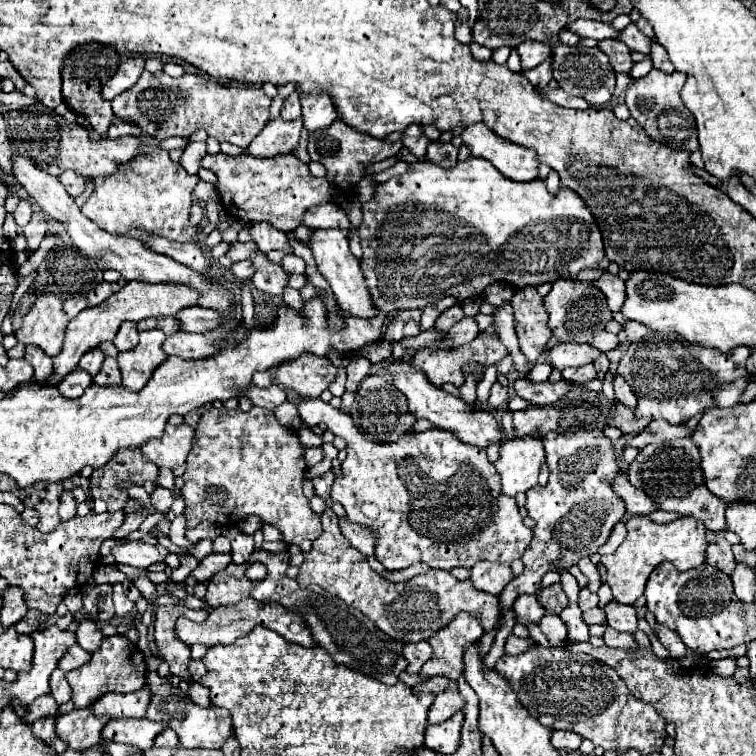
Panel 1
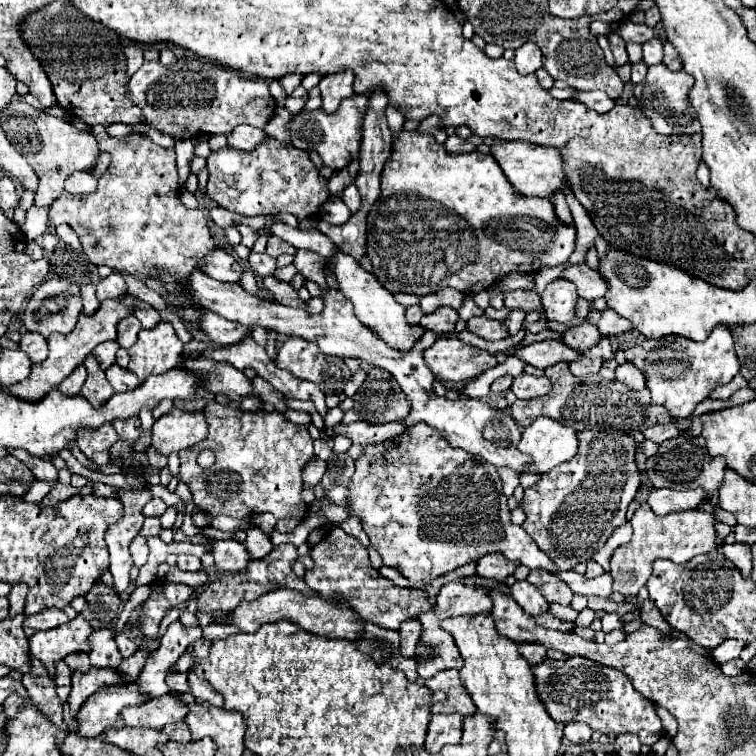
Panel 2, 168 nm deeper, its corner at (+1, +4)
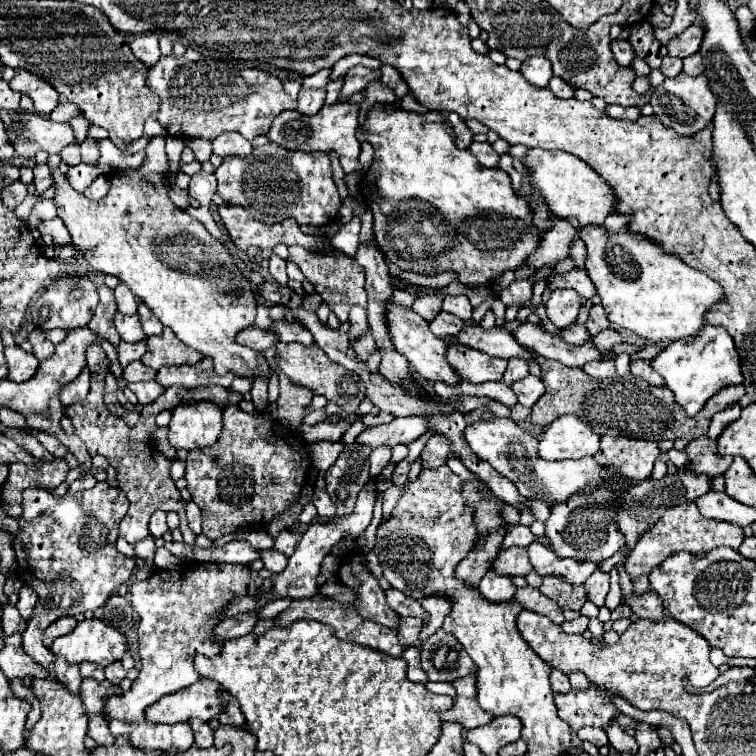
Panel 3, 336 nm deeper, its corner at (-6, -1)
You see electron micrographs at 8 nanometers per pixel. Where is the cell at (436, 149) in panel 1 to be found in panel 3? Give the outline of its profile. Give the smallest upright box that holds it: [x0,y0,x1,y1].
[469,142,499,166]

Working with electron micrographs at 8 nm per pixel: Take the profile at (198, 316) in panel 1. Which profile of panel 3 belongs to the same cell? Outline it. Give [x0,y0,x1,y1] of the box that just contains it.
[235,326,279,352]

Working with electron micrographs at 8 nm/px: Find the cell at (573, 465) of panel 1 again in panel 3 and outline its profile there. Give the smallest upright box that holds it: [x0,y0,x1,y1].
[541,436,659,564]

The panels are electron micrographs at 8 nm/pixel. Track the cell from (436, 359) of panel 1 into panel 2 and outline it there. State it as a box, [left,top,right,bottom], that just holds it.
[424,337,498,383]

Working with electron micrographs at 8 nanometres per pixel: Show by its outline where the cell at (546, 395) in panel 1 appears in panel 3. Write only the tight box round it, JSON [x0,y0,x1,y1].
[511,376,545,408]

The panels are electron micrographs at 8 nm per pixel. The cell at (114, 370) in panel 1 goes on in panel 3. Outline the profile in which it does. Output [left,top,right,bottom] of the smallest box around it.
[127,380,165,406]

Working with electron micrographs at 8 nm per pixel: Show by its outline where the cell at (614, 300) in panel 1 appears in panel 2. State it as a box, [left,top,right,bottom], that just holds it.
[562,263,606,299]

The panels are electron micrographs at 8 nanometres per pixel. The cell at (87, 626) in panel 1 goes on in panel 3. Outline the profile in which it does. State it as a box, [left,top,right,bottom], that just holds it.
[105,660,125,684]

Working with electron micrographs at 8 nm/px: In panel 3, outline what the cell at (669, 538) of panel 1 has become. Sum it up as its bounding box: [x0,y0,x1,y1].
[623,502,745,578]

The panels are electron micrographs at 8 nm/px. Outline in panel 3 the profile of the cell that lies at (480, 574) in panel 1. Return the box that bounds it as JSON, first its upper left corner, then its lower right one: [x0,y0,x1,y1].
[493,548,533,576]

